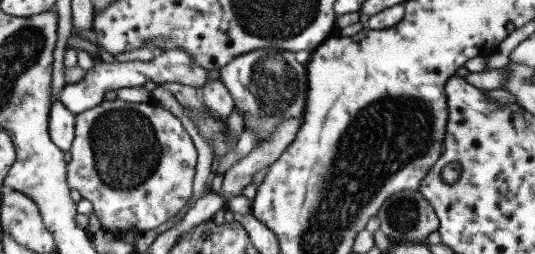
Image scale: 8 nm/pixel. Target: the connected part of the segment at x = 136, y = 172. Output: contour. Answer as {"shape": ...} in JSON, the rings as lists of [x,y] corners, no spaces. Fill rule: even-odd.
{"shape":[[[116,99],[114,101],[103,101],[102,103],[94,106],[94,108],[86,110],[78,115],[75,119],[75,137],[71,146],[72,159],[67,163],[66,178],[70,189],[77,190],[81,194],[81,198],[89,200],[93,204],[93,212],[99,218],[101,226],[104,229],[115,232],[116,230],[131,229],[134,232],[146,232],[147,230],[154,230],[158,226],[162,226],[164,222],[168,222],[172,216],[176,216],[192,195],[192,185],[194,183],[194,176],[196,174],[196,158],[198,152],[196,146],[190,139],[190,135],[180,119],[176,118],[174,114],[168,110],[163,109],[161,106],[151,106],[149,103],[134,103],[125,102],[124,100]]]}

